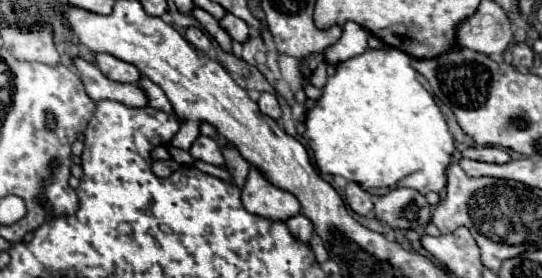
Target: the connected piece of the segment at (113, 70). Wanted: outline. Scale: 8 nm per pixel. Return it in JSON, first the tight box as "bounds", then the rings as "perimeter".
{"bounds":[95,53,141,83],"perimeter":[[[99,53],[99,55],[95,55],[95,63],[105,77],[109,77],[117,83],[139,83],[139,79],[141,79],[141,73],[137,71],[135,65],[115,59],[113,55]]]}

